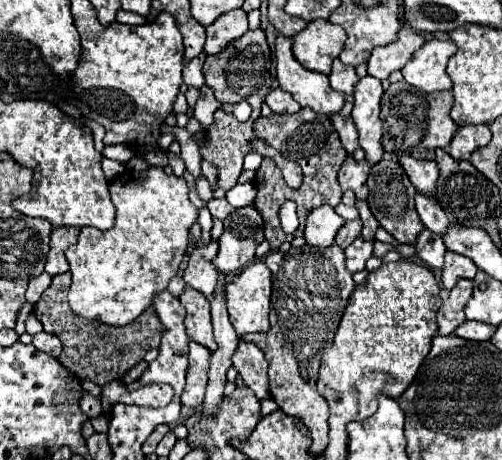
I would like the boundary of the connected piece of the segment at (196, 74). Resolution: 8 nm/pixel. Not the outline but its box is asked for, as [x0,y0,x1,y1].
[183,51,207,89]

